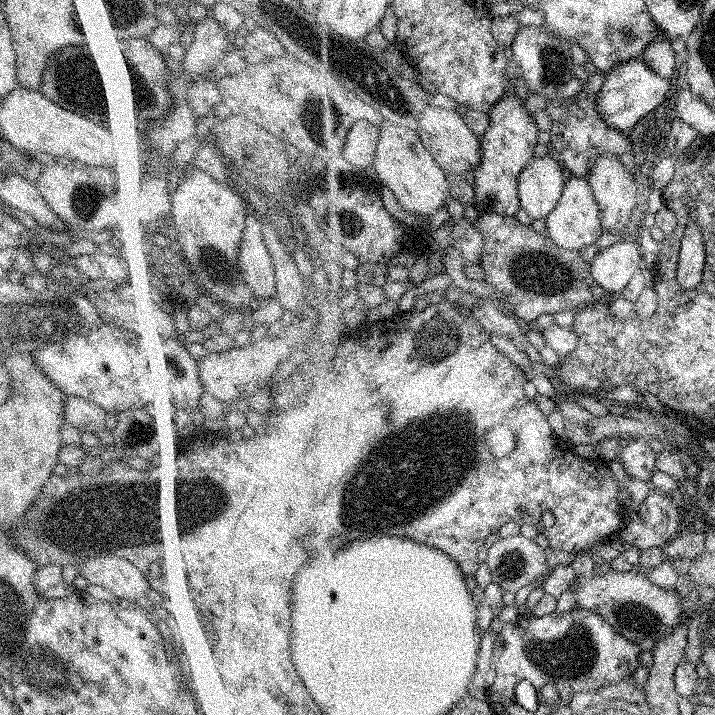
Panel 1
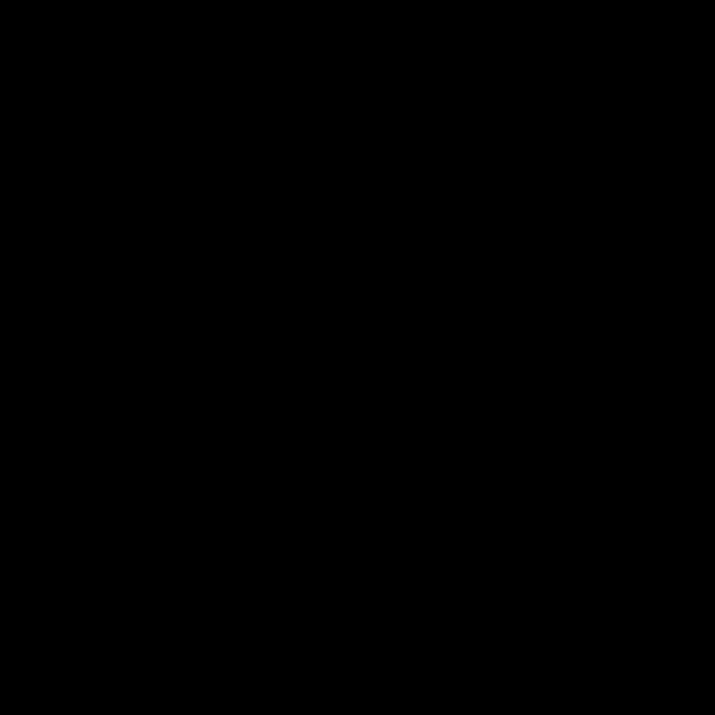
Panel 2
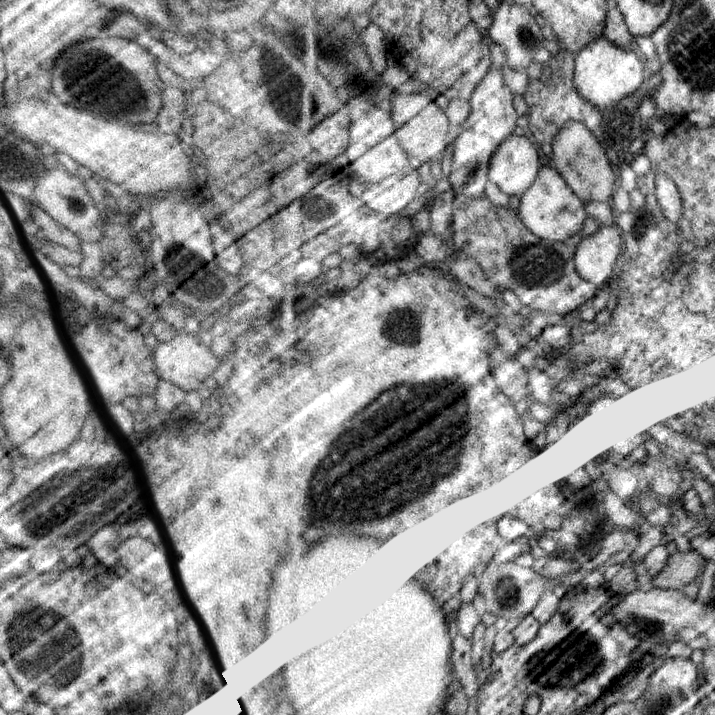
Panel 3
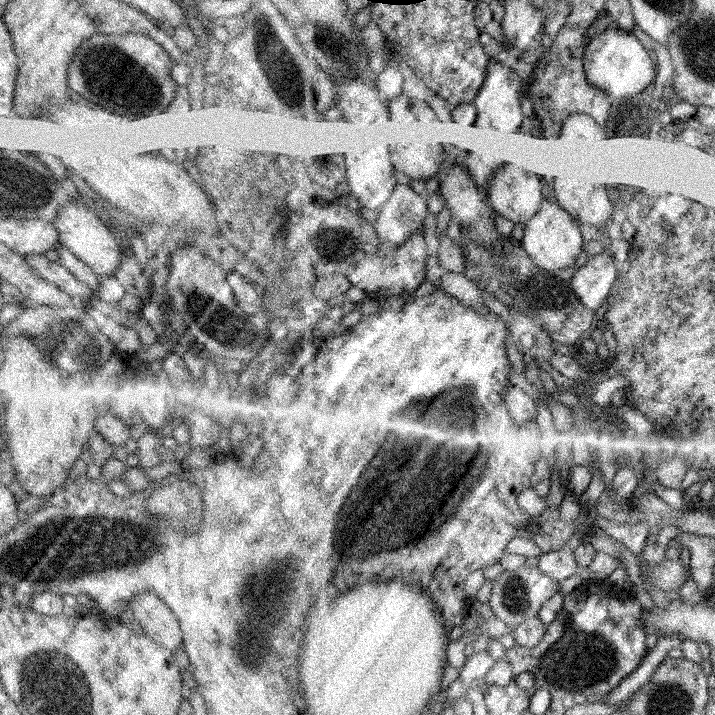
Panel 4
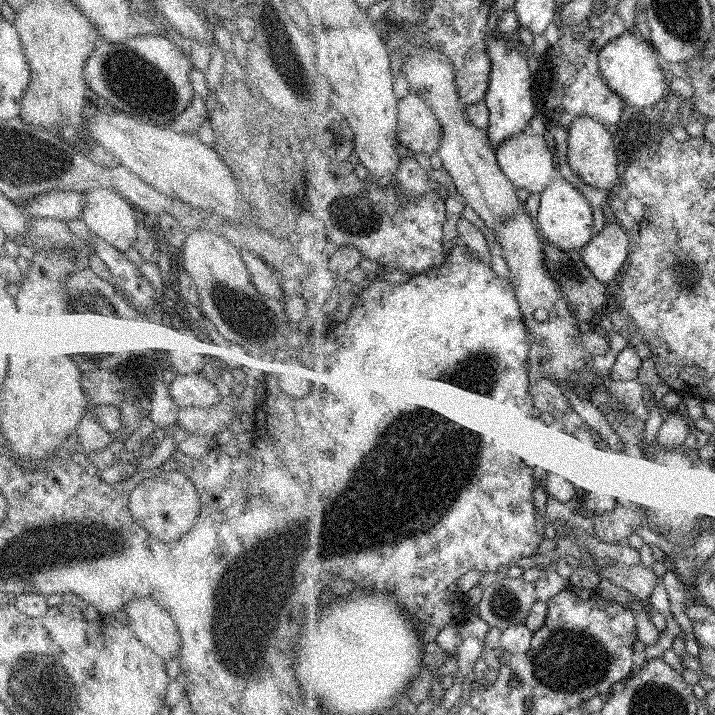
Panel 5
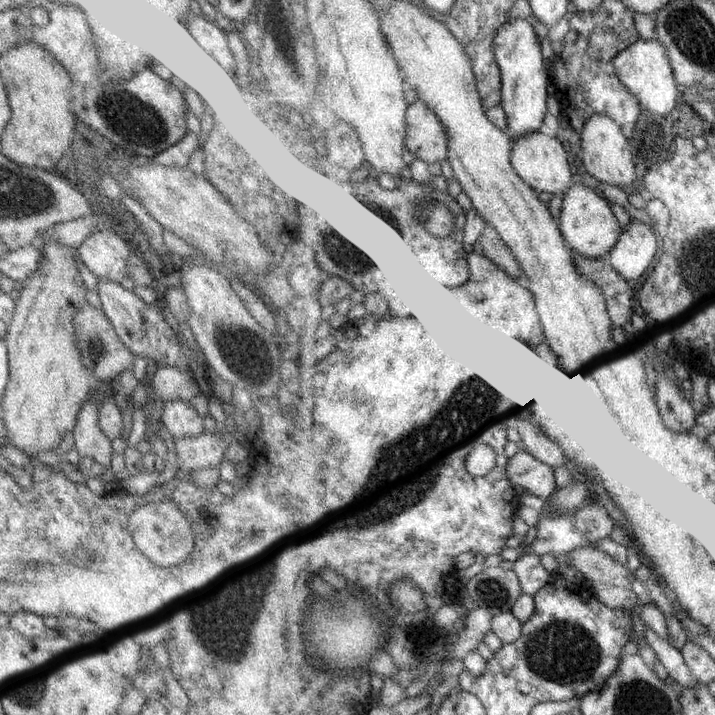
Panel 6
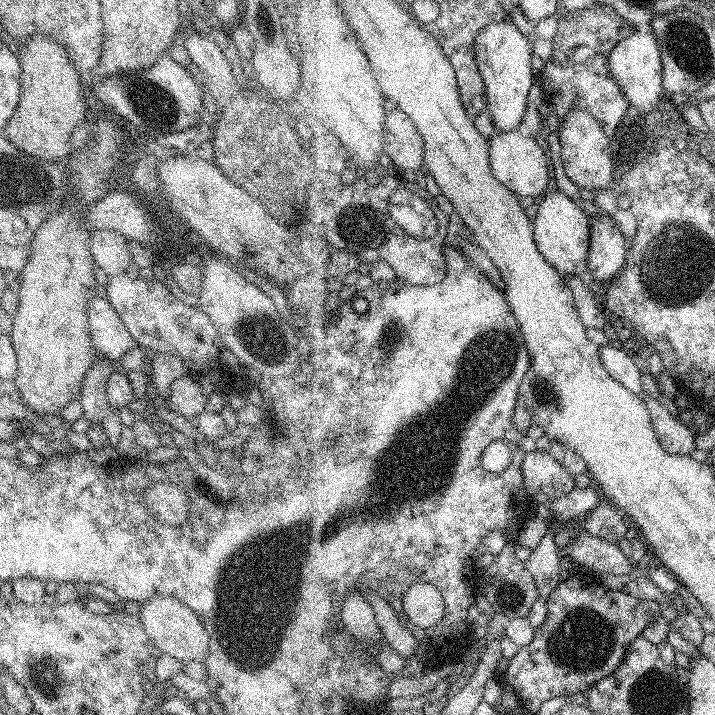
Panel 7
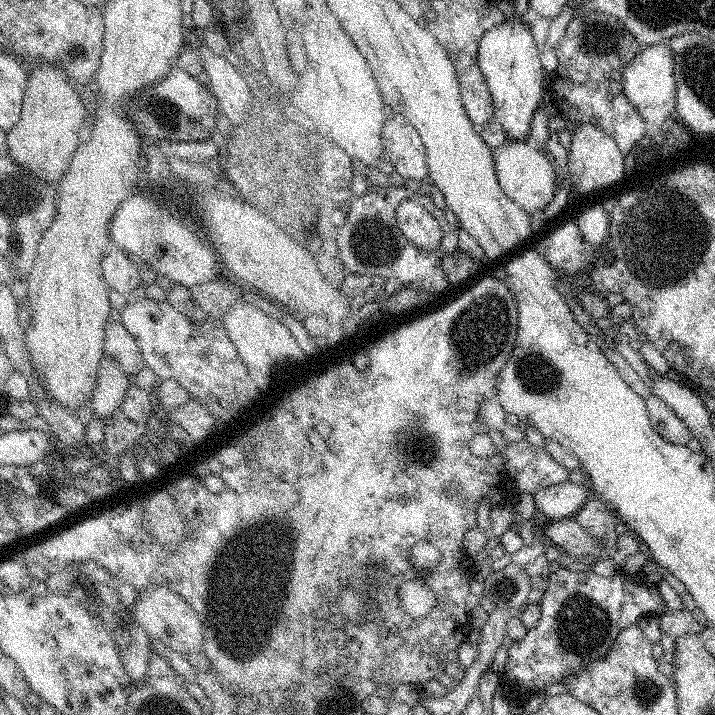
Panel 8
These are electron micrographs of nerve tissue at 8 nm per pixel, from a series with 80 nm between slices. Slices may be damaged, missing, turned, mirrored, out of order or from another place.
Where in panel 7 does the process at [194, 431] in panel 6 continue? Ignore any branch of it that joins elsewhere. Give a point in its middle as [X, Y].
[185, 396]

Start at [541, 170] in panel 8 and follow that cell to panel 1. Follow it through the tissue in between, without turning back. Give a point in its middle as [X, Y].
[542, 186]

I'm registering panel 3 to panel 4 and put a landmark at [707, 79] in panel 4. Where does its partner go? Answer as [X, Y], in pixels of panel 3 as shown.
[699, 84]

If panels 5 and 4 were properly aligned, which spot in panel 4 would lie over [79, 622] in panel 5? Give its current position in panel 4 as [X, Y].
[90, 623]

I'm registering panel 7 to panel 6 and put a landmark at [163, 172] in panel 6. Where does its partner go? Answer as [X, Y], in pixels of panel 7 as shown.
[171, 156]

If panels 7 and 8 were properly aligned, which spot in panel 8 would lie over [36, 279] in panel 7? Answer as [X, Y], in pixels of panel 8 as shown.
[44, 292]

